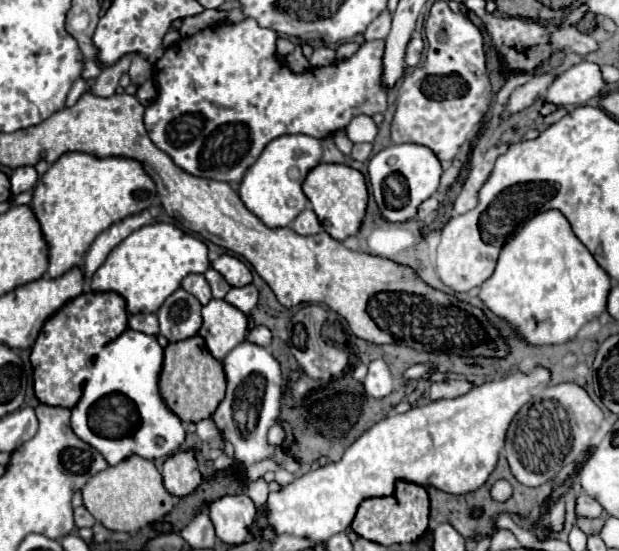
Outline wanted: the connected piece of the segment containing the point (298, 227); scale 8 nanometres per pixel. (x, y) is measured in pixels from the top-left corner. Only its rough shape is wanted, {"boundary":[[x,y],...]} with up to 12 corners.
{"boundary":[[311,207],[295,221],[293,231],[299,235],[315,235],[321,223]]}

